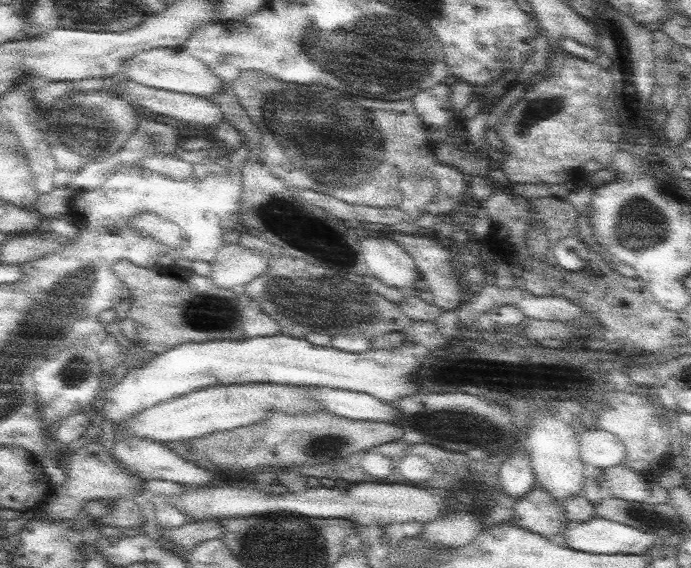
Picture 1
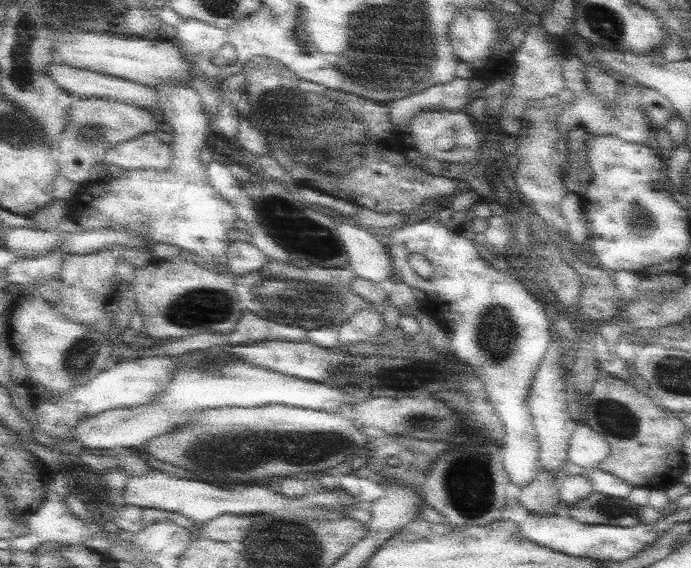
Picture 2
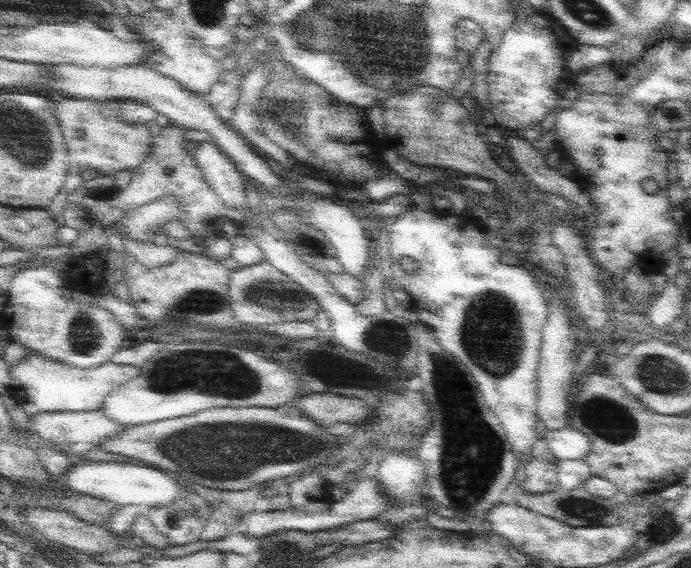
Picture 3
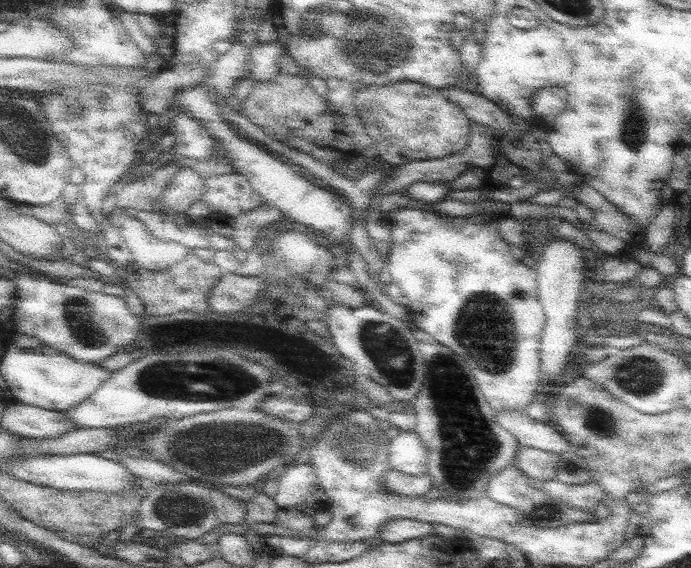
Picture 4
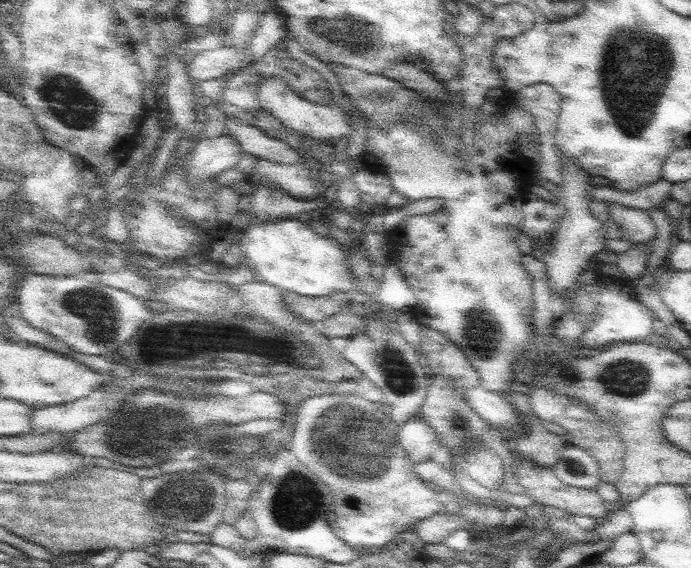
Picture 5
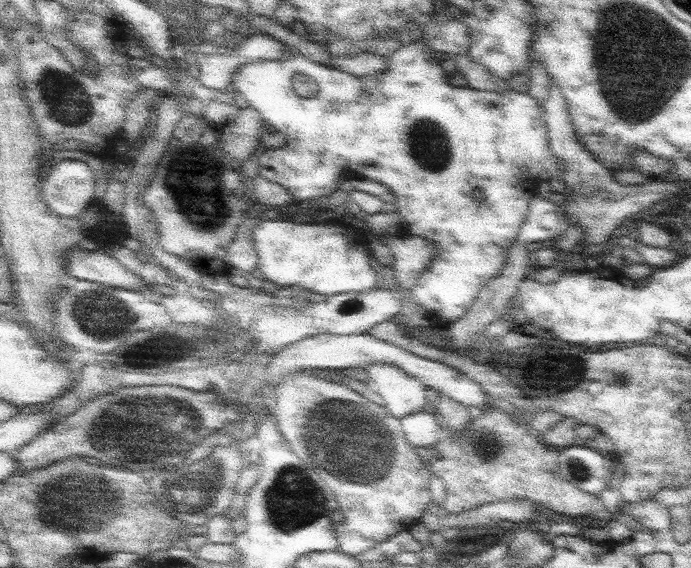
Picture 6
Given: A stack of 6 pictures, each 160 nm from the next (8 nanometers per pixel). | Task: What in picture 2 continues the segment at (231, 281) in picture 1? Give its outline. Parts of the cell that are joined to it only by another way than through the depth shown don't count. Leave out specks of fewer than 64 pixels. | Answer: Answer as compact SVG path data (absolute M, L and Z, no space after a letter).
M232 241L227 248L226 268L236 277L260 270L269 256L252 242Z

